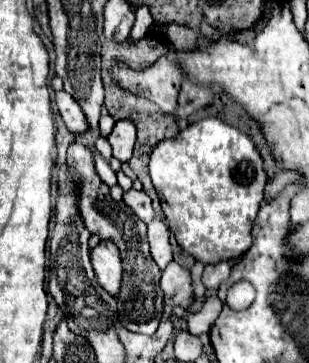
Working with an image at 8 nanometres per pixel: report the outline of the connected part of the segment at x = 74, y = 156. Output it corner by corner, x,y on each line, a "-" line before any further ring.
72,143
68,147
68,161
72,169
76,169
82,175
80,183
80,195
78,195
78,205
80,213
84,217
84,223
90,233
96,233
100,239
110,239
118,245
120,257
126,265
126,281
124,289
116,295
118,301
118,315
120,323
128,331
136,331
142,335
154,335
158,329
158,323
164,313
164,293
160,289
160,269
152,261
150,251
148,251
148,241
146,241
146,225
140,221
132,209
124,201
114,201
110,197
110,189
94,171
94,161
92,161
92,151
80,143

